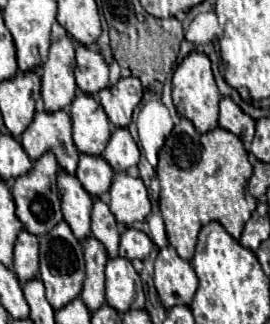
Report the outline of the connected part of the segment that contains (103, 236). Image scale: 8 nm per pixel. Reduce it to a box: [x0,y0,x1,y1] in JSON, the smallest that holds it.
[92,197,120,257]

